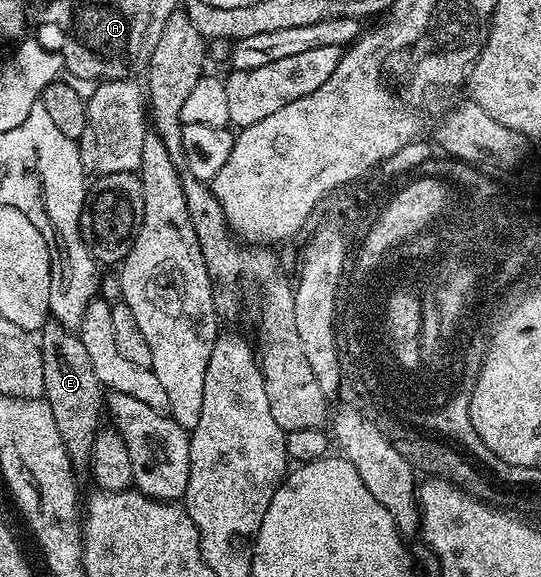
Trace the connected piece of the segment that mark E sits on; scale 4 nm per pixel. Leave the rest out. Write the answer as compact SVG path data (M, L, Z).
M50 320L41 327L39 341L43 356L43 400L51 408L51 416L55 416L55 428L59 428L63 448L71 460L74 471L88 471L91 448L102 425L101 381L95 376L95 368L87 356L87 348L83 348L83 340L78 331L68 330L63 324Z

